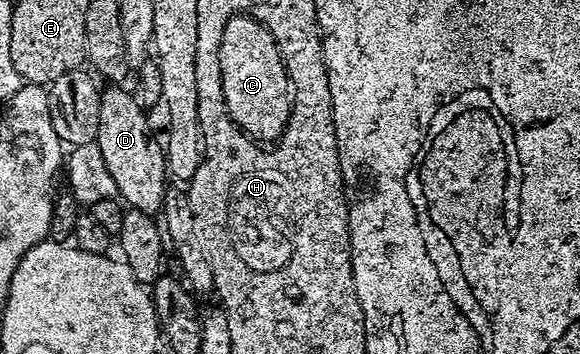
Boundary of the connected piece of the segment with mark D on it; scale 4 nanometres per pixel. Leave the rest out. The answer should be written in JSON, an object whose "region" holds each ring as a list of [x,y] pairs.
{"region":[[[118,86],[105,87],[100,100],[96,141],[100,153],[104,155],[104,164],[108,164],[108,172],[112,172],[112,180],[116,180],[118,198],[129,209],[154,216],[162,208],[164,192],[168,188],[168,171],[163,143],[154,139],[146,116],[147,111],[130,90],[121,90]]]}

